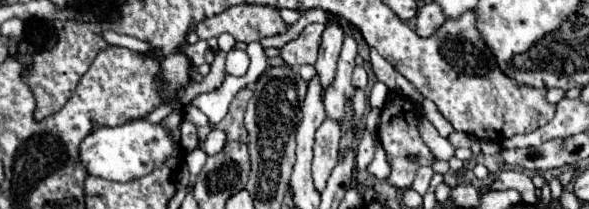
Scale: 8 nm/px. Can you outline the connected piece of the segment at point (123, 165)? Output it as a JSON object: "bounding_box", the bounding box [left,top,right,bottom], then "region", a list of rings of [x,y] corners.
{"bounding_box":[79,119,171,181],"region":[[[137,119],[119,127],[99,127],[93,133],[89,133],[79,145],[79,161],[83,169],[93,177],[109,181],[131,181],[153,171],[171,155],[171,151],[171,135],[161,125]]]}

